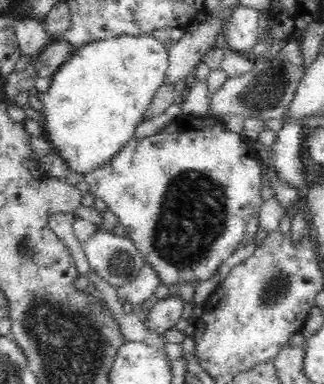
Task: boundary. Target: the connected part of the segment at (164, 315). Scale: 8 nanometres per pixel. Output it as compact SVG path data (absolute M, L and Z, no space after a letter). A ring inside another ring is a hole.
M178 295L160 300L154 304L150 315L144 320L145 326L163 336L167 330L176 326L182 317L184 305L184 300Z

